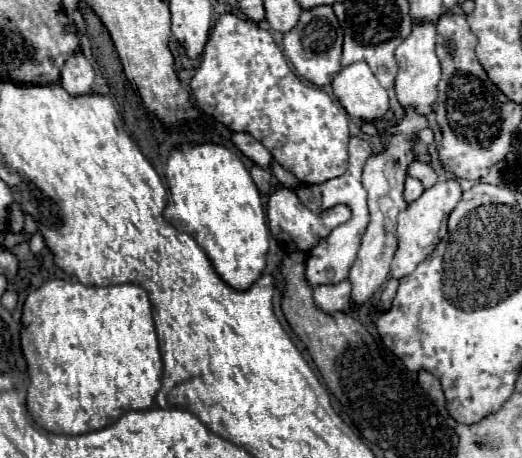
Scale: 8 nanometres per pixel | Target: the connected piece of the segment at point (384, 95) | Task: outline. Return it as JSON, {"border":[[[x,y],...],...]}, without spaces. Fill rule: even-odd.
{"border":[[[366,62],[342,68],[332,80],[332,90],[342,108],[354,118],[378,120],[388,112],[388,92]]]}

